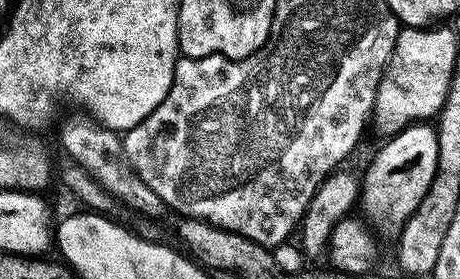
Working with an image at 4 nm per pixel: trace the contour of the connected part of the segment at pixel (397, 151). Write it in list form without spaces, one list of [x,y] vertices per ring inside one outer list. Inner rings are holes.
[[[431,123],[411,124],[384,142],[380,153],[373,158],[368,173],[362,176],[362,191],[358,200],[362,208],[364,204],[369,222],[378,231],[399,233],[410,214],[418,210],[418,202],[426,198],[426,190],[430,190],[430,182],[434,182],[434,174],[438,170],[440,143],[436,134],[437,129]]]

